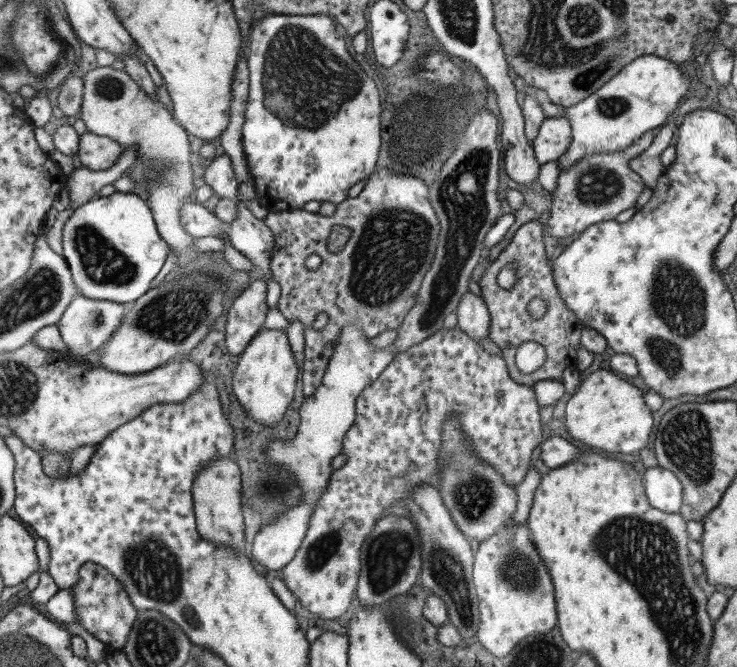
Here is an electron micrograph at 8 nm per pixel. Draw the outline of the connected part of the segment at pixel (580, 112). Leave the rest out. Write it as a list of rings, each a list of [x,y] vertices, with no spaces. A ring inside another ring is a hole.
[[[653,54],[638,56],[593,94],[573,106],[563,107],[563,117],[571,125],[572,140],[557,159],[559,171],[564,172],[587,155],[624,150],[641,134],[660,127],[677,108],[679,98],[687,94],[689,84],[697,79],[697,66],[695,60],[677,65],[671,59]]]

